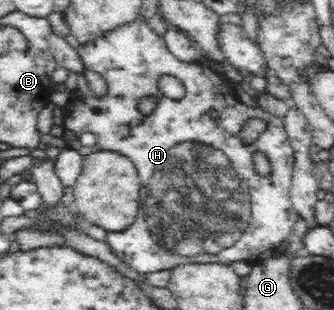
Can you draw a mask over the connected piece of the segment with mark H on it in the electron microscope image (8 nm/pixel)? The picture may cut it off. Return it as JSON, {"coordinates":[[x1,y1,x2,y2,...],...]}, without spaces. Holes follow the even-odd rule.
{"coordinates":[[138,17,138,18,137,18,137,20,136,20,136,22,135,22,135,23,134,23,134,24,129,24,129,25,128,25,128,26,127,26,127,27,124,27,124,28,119,28,119,30,117,30,117,31,115,31,115,32,112,32,112,34,111,34,111,35,107,35,107,36,105,36,105,38,104,38,104,39,99,39,99,40,96,40,96,42,95,42,95,43,85,43,85,44,84,44,84,45,83,45,83,44,81,44,81,45,80,45,80,46,79,46,79,47,77,47,77,48,76,48,76,51,77,51,77,52,78,52,78,55,79,55,79,56,80,56,80,61,81,61,81,62,82,62,82,67,81,67,81,70,80,70,80,71,77,71,77,72,76,72,76,74,77,74,77,86,76,86,76,89,74,89,74,90,73,90,73,92,72,92,72,93,71,93,71,96,70,96,70,99,69,99,69,102,68,102,68,103,67,103,67,104,66,104,66,105,65,105,65,106,64,106,64,107,63,107,63,115,64,115,64,117,63,117,63,118,62,118,62,122,63,122,63,123,62,123,62,124,61,124,61,125,62,125,62,128,63,128,63,129,64,129,64,130,65,130,65,131,64,131,64,132,63,132,63,137,64,137,64,139,65,139,65,141,66,141,66,148,69,148,69,149,71,149,71,150,75,150,75,151,77,151,77,152,78,152,78,153,79,153,79,154,80,154,80,155,81,155,81,156,83,156,83,157,85,157,85,156,89,156,89,154,93,154,93,153,95,153,95,152,97,152,97,151,107,151,107,152,117,152,117,153,119,153,119,154,122,154,122,155,123,155,123,156,126,156,126,157,127,157,127,158,129,158,129,160,131,160,131,163,132,163,132,164,133,164,133,165,134,165,134,168,135,168,135,169,136,169,136,170,137,170,137,173,138,173,138,175,139,175,139,178,140,178,140,179,141,179,141,182,142,182,142,189,141,189,141,190,140,190,140,207,139,207,139,210,138,210,138,214,137,214,137,216,136,216,136,220,135,220,135,222,133,222,133,224,131,224,131,226,129,226,129,228,127,228,127,230,124,230,124,231,123,231,123,232,112,232,112,233,105,233,105,236,104,236,104,240,103,240,103,241,104,241,104,243,105,243,105,244,106,244,106,245,107,245,107,246,108,246,108,249,109,249,109,250,110,250,110,251,111,251,111,252,112,252,112,253,113,253,113,254,114,254,114,257,115,257,115,258,118,258,118,259,119,259,119,262,122,262,122,263,123,263,123,264,124,264,124,266,125,266,125,267,126,267,126,268,128,268,128,269,129,269,129,270,132,270,132,271,133,271,133,272,134,272,134,273,135,273,135,274,140,274,140,276,143,276,143,277,145,277,145,276,146,276,146,275,148,275,148,274,151,274,151,273,153,273,153,272,161,272,161,271,167,271,167,270,169,270,169,269,170,269,170,268,171,268,171,267,172,267,172,266,173,266,173,265,176,265,176,264,189,264,189,262,193,262,193,263,198,263,198,262,199,262,199,261,204,261,204,262,207,262,207,263,223,263,223,264,230,264,230,265,232,265,232,264,233,264,233,262,237,262,237,261,238,261,238,260,244,260,244,261,247,261,247,262,248,262,248,263,251,263,251,264,259,264,259,263,261,263,261,262,263,262,263,261,265,261,265,260,268,260,268,259,271,259,271,258,274,258,274,257,277,257,277,256,280,256,280,255,282,255,282,251,281,251,281,250,282,250,282,246,281,246,281,242,283,242,283,241,285,241,285,240,286,240,286,239,287,239,287,238,288,238,288,234,289,234,289,233,290,233,290,232,291,232,291,231,292,231,292,230,293,230,293,227,294,227,294,226,295,226,295,224,297,224,297,221,298,221,298,220,299,220,299,219,300,219,300,218,299,218,299,215,298,215,298,214,297,214,297,211,296,211,296,210,295,210,295,209,294,209,294,208,293,208,293,205,292,205,292,202,291,202,291,195,290,195,290,190,291,190,291,187,292,187,292,184,293,184,293,181,292,181,292,180,293,180,293,171,295,171,295,168,296,168,296,152,295,152,295,149,294,149,294,148,293,148,293,145,292,145,292,144,291,144,291,139,290,139,290,138,289,138,289,135,288,135,288,134,287,134,287,131,286,131,286,130,285,130,285,127,284,127,284,124,281,124,281,122,279,122,279,120,277,120,277,119,276,119,276,118,273,118,273,117,272,117,272,116,271,116,271,114,267,114,267,112,265,112,265,111,263,111,263,110,262,110,262,109,261,109,261,108,253,108,253,112,251,112,251,114,249,114,249,116,243,116,243,112,241,112,241,116,239,116,239,114,237,114,237,116,221,116,221,114,229,114,229,110,235,110,235,98,237,98,237,92,235,92,235,86,233,86,233,83,232,83,232,81,231,81,231,80,230,80,230,78,228,78,228,79,225,79,225,78,223,78,223,76,219,76,219,74,217,74,217,72,213,72,213,70,212,70,212,69,211,69,211,67,210,67,210,66,209,66,209,65,208,65,208,64,204,64,204,63,202,63,202,62,201,62,201,61,198,61,198,62,196,62,196,61,193,61,193,62,192,62,192,63,186,63,186,62,183,62,183,61,182,61,182,60,179,60,179,59,178,59,178,58,177,58,177,57,176,57,176,56,175,56,175,55,174,55,174,54,173,54,173,53,172,53,172,52,169,52,169,49,168,49,168,48,167,48,167,47,166,47,166,44,165,44,165,41,164,41,164,37,163,37,163,36,162,36,162,35,158,35,158,34,157,34,157,33,156,33,156,32,155,32,155,31,153,31,153,30,151,30,151,29,149,29,149,27,147,27,147,24,146,24,146,22,144,22,144,20,143,20,143,19,142,19,142,18,140,18,140,17],[85,72,95,72,95,73,99,73,99,74,100,74,100,75,101,75,101,76,103,76,103,78,105,78,105,79,107,79,107,83,109,83,109,91,111,91,111,94,109,94,109,96,107,96,107,98,105,98,105,100,97,100,97,99,96,99,96,98,95,98,95,97,93,97,93,96,92,96,92,94,91,94,91,91,90,91,90,90,89,90,89,87,88,87,88,84,87,84,87,81,86,81,86,76,85,76],[163,75,171,75,171,78,175,78,175,80,179,80,179,84,181,84,181,86,184,86,184,91,185,91,185,96,182,96,182,97,179,97,179,98,178,98,178,99,175,99,175,100,171,100,171,98,167,98,167,96,165,96,165,94,163,94,163,92,161,92,161,91,159,91,159,87,157,87,157,86,159,86,159,80,161,80,161,78,163,78],[146,94,151,94,151,95,153,95,153,96,157,96,157,98,159,98,159,106,161,106,161,108,157,108,157,110,155,110,155,112,153,112,153,114,151,114,151,116,147,116,147,118,143,118,143,116,141,116,141,114,139,114,139,112,137,112,137,110,135,110,135,108,127,108,127,104,129,104,129,106,135,106,135,103,136,103,136,102,135,102,135,100,137,100,137,98,139,98,139,96,145,96,145,95,146,95],[211,112,215,112,215,113,216,113,216,112,219,112,219,116,221,116,221,118,223,118,223,120,221,120,221,124,216,124,216,122,214,122,214,120,211,120,211,118,209,118,209,114,211,114],[253,120,264,120,264,121,266,121,266,122,267,122,267,124,268,124,268,130,267,130,267,131,266,131,266,132,265,132,265,133,261,133,261,134,258,134,258,136,257,136,257,137,255,137,255,138,254,138,254,139,253,139,253,140,252,140,252,141,249,141,249,142,248,142,248,143,247,143,247,141,245,141,245,139,243,139,243,135,241,135,241,134,243,134,243,132,245,132,245,128,247,128,247,126,249,126,249,124,251,124,251,122,253,122],[87,132,89,132,89,134,95,134,95,138,96,138,96,142,95,142,95,146,94,146,94,147,92,147,92,149,84,149,84,148,83,148,83,146,82,146,82,145,81,145,81,142,80,142,80,141,79,141,79,136,81,136,81,134,87,134],[258,150,262,150,262,151,263,151,263,153,265,153,265,155,267,155,267,157,269,157,269,159,270,159,270,160,271,160,271,161,272,161,272,164,273,164,273,167,274,167,274,171,273,171,273,176,271,176,271,178,263,178,263,176,257,176,257,175,256,175,256,174,255,174,255,173,254,173,254,171,253,171,253,163,251,163,251,160,252,160,252,158,251,158,251,153,253,153,253,152,255,152,255,151,258,151]]}

